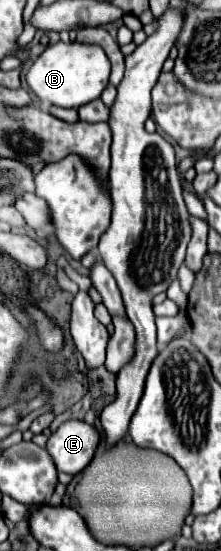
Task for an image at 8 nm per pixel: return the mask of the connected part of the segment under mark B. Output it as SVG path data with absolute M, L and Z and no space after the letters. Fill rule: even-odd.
M54 43L48 45L46 51L34 61L30 67L26 81L30 85L30 91L40 99L42 105L58 105L58 107L80 107L84 103L90 103L100 97L100 93L106 89L110 77L110 59L98 45L90 43Z

